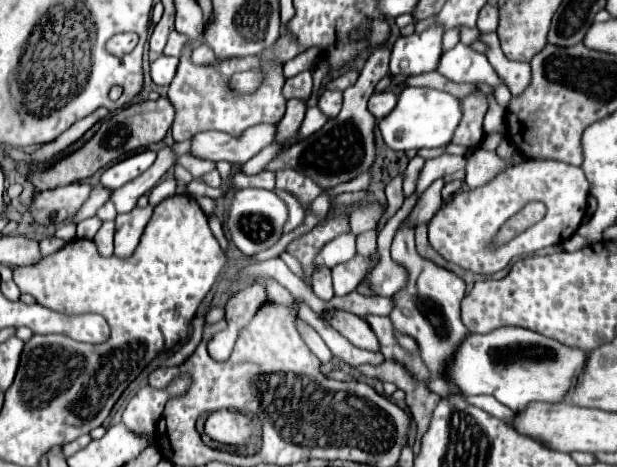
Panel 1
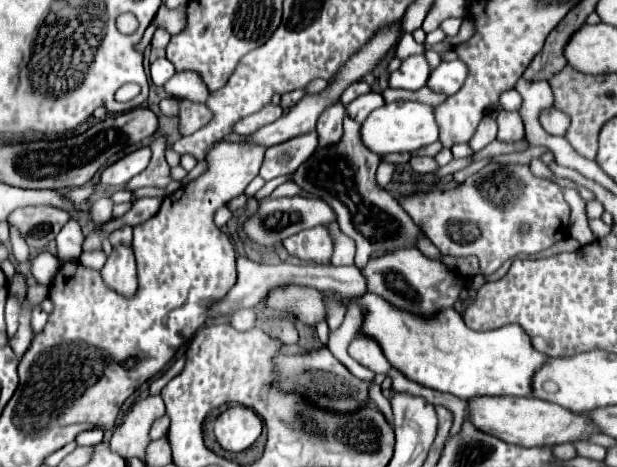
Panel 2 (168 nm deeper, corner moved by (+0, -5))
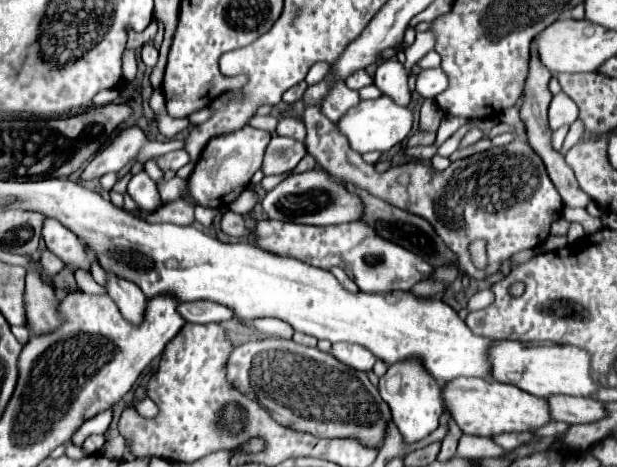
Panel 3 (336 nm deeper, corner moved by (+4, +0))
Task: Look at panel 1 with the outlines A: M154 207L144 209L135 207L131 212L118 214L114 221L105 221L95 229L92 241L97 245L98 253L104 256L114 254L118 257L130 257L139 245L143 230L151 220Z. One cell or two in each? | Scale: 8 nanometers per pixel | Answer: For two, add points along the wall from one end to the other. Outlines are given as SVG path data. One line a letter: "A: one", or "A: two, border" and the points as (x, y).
A: two, border (114, 220), (113, 237), (114, 253)

